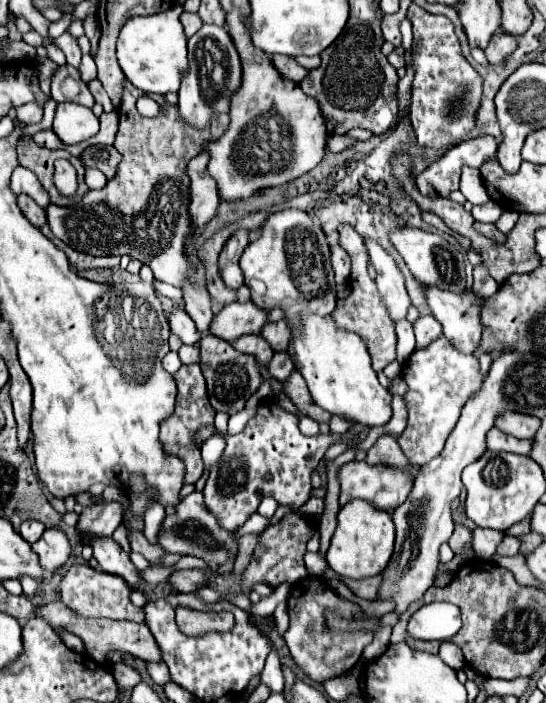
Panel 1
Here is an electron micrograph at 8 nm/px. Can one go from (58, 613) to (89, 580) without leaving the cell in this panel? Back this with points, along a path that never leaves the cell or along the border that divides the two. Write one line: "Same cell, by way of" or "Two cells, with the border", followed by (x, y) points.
Two cells, with the border (61, 600), (68, 608), (70, 608), (70, 610), (73, 610), (78, 616), (85, 617), (85, 619), (110, 619), (115, 621), (145, 623)

